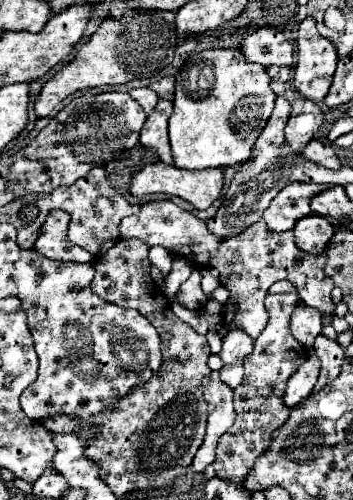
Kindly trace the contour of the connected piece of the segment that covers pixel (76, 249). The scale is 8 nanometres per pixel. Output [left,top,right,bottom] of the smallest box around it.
[38,210,92,262]

